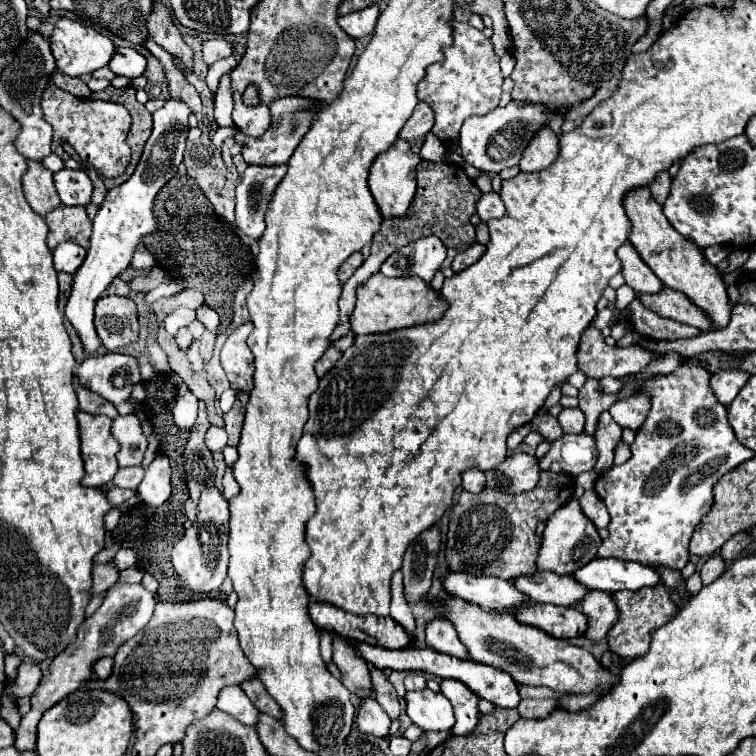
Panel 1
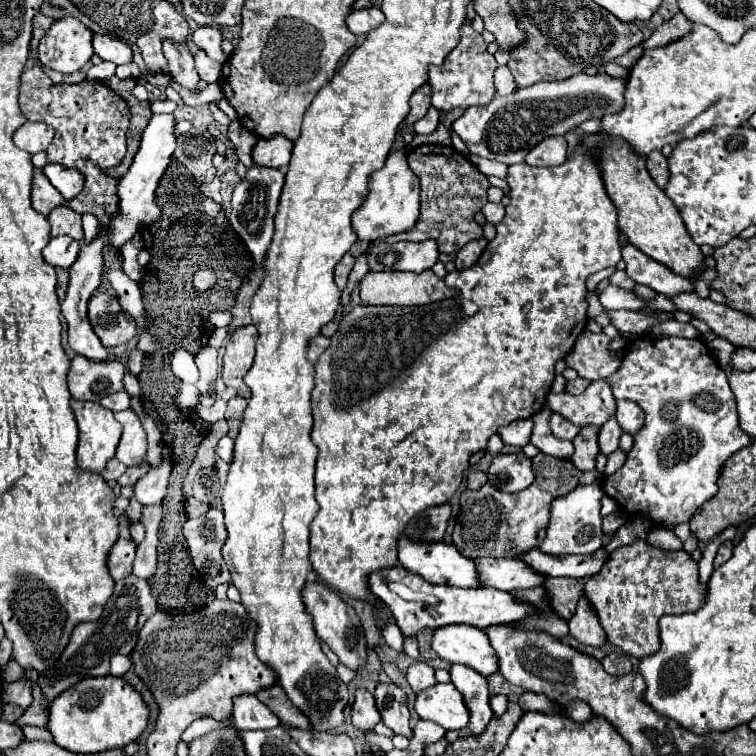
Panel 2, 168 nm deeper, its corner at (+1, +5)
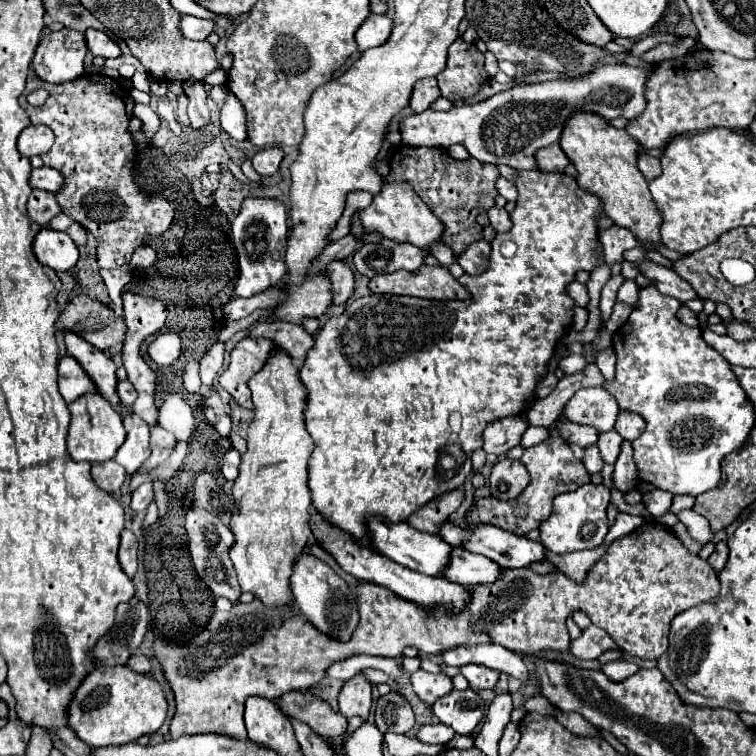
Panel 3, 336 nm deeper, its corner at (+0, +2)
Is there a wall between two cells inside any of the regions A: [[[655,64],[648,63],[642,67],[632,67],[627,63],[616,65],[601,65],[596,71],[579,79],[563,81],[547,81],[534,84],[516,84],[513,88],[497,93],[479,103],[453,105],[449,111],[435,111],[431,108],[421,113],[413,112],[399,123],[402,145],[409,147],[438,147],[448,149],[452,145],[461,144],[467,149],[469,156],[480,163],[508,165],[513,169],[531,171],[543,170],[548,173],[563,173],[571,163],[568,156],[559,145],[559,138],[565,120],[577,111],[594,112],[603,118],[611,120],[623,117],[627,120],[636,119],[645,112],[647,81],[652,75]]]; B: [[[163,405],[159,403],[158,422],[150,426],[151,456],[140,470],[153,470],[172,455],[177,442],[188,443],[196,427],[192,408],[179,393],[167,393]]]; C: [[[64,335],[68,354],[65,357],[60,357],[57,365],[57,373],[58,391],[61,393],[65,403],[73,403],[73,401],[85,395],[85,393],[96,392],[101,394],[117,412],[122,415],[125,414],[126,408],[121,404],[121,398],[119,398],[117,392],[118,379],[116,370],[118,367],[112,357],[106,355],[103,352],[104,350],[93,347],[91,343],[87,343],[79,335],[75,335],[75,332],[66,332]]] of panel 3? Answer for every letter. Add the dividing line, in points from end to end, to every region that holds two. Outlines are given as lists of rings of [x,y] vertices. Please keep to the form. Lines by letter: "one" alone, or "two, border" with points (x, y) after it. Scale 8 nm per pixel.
A: two, border (557, 143), (553, 142), (543, 146), (534, 155), (538, 169)
B: two, border (157, 422), (166, 428), (178, 441)
C: two, border (68, 354), (82, 368), (96, 391)

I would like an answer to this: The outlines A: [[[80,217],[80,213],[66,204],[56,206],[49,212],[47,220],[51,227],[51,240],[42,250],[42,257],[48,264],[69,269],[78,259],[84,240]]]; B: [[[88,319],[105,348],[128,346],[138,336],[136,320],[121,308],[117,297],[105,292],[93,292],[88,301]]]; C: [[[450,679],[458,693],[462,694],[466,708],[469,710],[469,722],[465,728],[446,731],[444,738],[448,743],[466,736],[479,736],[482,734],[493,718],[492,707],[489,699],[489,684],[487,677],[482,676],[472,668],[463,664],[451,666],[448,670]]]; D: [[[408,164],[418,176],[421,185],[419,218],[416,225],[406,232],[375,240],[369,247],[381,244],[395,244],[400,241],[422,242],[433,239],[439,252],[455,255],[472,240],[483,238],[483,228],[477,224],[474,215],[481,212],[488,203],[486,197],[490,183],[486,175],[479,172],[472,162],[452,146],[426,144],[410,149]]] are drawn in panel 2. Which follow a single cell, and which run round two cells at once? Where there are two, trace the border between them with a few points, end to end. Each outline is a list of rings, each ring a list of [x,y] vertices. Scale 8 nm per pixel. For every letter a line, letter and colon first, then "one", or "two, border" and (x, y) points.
A: two, border (51, 237), (64, 234), (70, 235), (81, 242)
B: one
C: one
D: one

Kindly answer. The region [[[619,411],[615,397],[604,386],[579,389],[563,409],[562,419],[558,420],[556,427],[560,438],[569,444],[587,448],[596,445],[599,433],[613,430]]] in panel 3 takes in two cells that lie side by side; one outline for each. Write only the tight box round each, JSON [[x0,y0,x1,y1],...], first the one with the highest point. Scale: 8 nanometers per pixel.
[[562,386,619,433],[556,419,599,448]]

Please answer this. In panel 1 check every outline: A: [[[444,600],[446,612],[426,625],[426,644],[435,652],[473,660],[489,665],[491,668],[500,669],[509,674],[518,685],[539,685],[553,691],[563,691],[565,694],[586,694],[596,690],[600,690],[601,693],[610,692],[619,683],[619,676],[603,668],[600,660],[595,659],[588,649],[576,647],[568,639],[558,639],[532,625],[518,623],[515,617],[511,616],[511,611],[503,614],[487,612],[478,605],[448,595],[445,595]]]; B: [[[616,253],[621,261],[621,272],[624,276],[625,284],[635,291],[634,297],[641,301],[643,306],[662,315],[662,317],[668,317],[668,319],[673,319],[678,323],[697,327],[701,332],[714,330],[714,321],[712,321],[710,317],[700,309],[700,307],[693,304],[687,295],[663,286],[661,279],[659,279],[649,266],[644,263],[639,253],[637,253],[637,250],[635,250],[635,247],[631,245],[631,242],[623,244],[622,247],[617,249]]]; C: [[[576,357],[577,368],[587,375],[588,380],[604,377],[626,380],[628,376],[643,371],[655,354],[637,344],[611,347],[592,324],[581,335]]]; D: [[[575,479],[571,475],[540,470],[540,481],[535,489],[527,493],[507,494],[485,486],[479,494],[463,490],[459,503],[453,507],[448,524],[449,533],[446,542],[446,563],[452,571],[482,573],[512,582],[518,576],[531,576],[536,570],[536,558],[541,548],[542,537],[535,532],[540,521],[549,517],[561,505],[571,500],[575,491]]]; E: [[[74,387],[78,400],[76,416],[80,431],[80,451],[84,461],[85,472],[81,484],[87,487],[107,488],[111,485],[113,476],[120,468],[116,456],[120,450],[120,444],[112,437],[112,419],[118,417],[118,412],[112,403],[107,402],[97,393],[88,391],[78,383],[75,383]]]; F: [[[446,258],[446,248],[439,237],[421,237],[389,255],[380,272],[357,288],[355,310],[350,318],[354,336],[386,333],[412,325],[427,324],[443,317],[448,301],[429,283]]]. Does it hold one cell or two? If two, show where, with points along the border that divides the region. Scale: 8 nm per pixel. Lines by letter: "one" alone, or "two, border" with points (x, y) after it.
A: two, border (441, 616), (445, 617), (453, 625), (460, 641), (467, 649), (467, 655), (470, 659)
B: two, border (664, 287), (653, 293), (637, 293), (635, 295)
C: one
D: one
E: two, border (78, 410), (80, 409), (91, 414), (102, 414), (111, 420)
F: two, border (379, 272), (392, 277), (417, 275), (428, 283)

